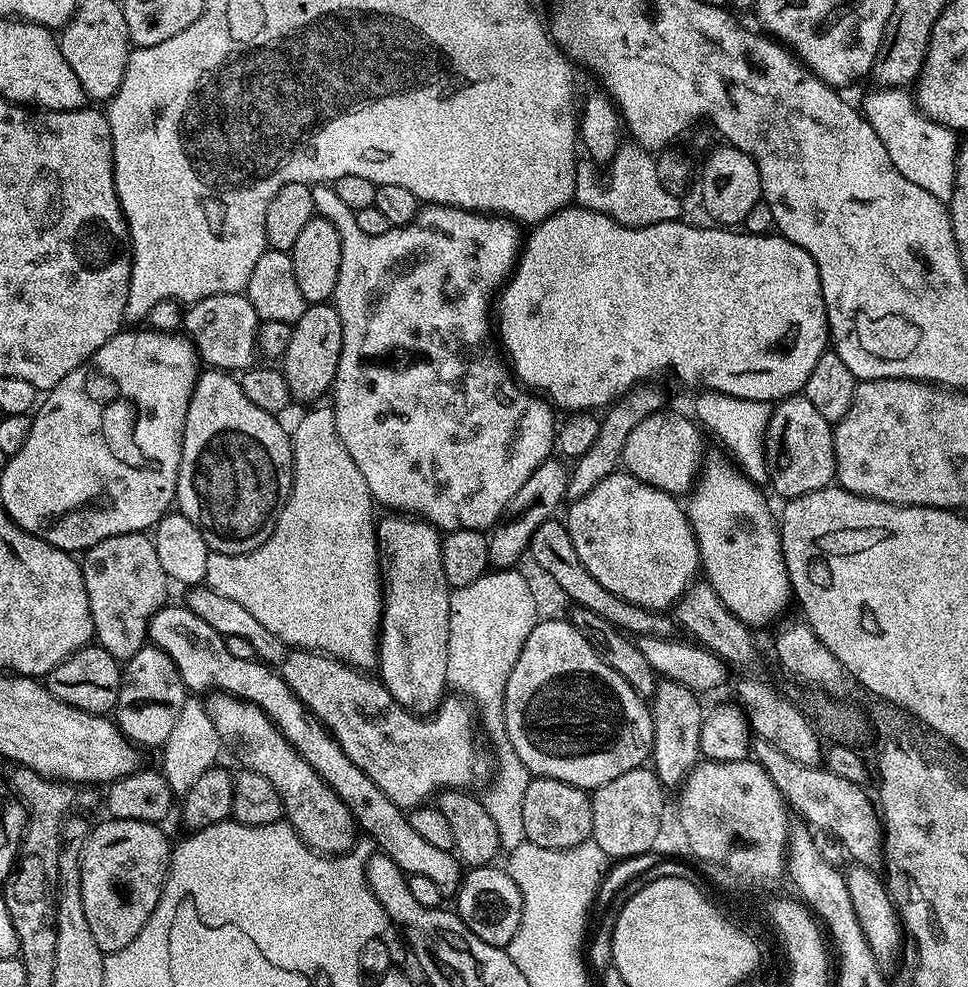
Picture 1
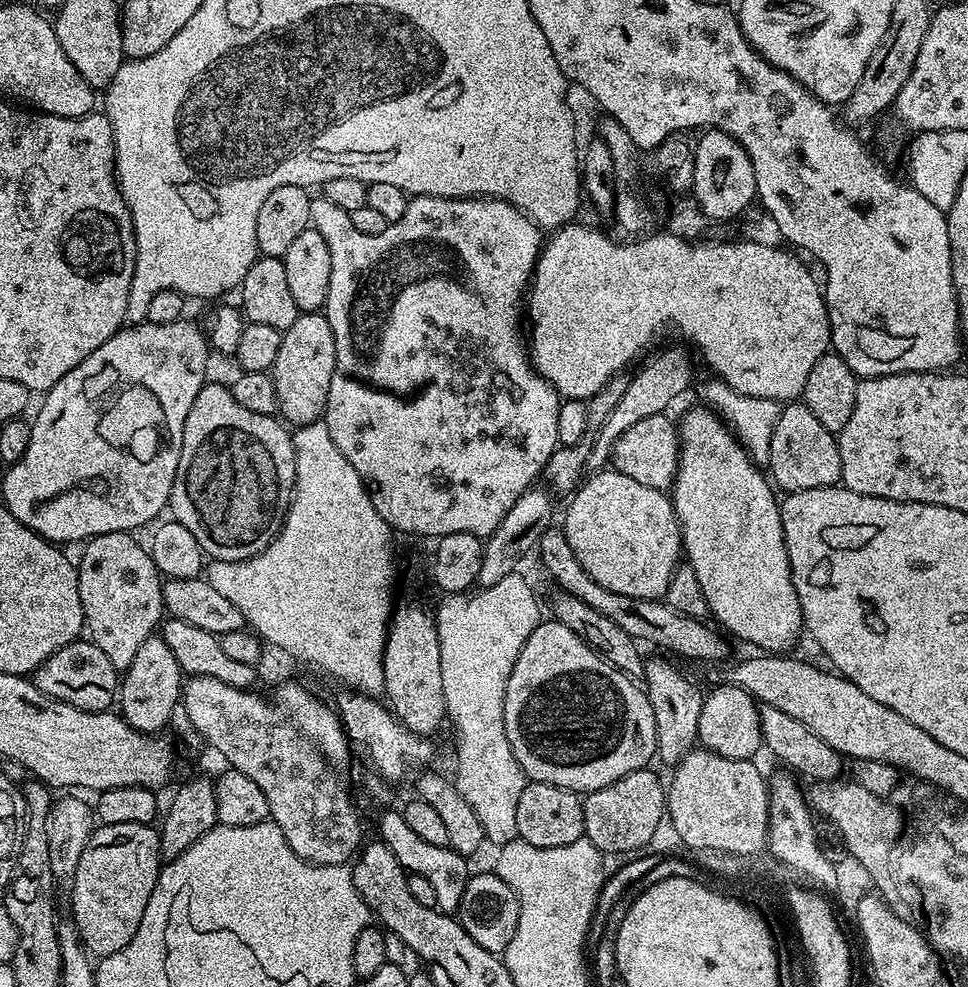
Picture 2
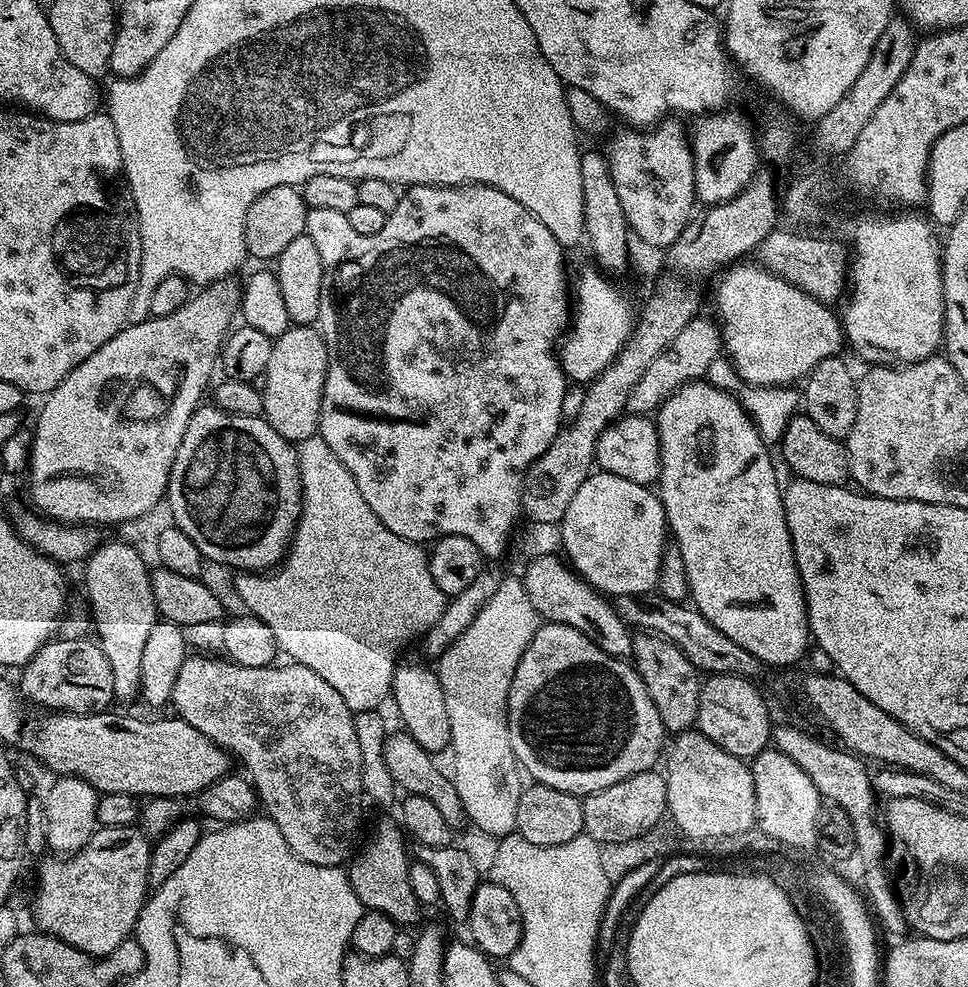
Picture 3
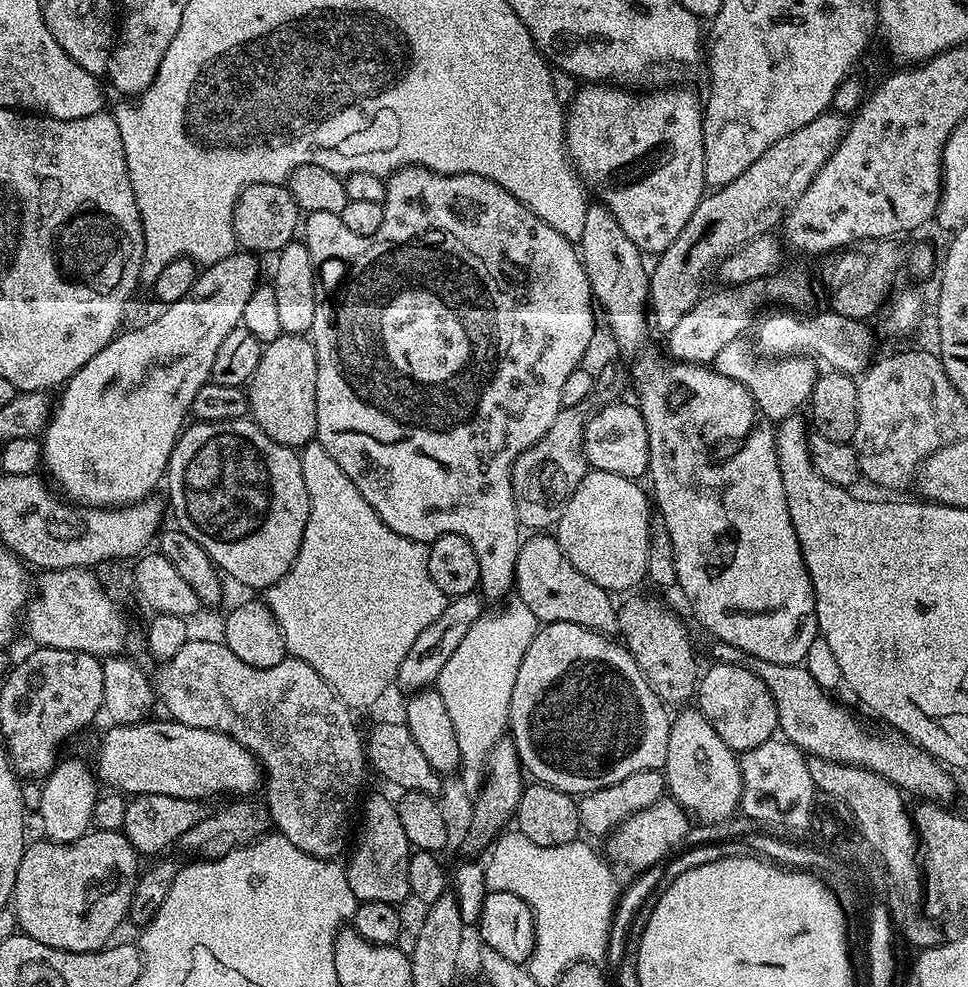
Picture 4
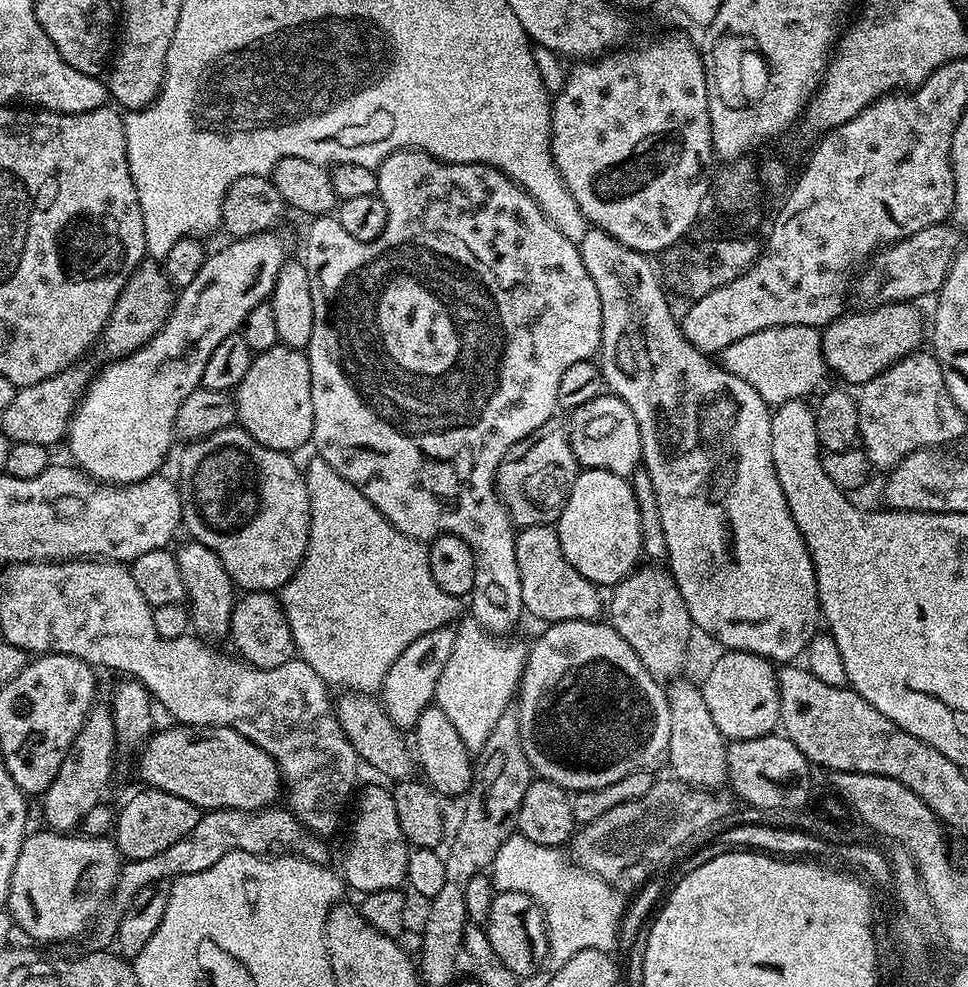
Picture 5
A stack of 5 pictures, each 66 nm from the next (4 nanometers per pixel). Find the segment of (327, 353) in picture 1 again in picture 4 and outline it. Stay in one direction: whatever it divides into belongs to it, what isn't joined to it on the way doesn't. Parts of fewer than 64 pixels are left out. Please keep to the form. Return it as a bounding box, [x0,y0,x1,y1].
[246,335,318,449]

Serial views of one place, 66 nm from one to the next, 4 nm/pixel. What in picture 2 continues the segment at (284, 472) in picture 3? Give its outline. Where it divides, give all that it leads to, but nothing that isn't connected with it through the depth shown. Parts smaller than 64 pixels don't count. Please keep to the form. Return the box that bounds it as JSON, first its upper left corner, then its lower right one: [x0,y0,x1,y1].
[170,383,296,560]

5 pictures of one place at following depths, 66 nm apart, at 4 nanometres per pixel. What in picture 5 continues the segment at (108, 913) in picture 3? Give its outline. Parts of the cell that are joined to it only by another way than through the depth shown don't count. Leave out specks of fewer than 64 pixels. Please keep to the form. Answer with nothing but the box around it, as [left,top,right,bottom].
[6,831,122,945]

